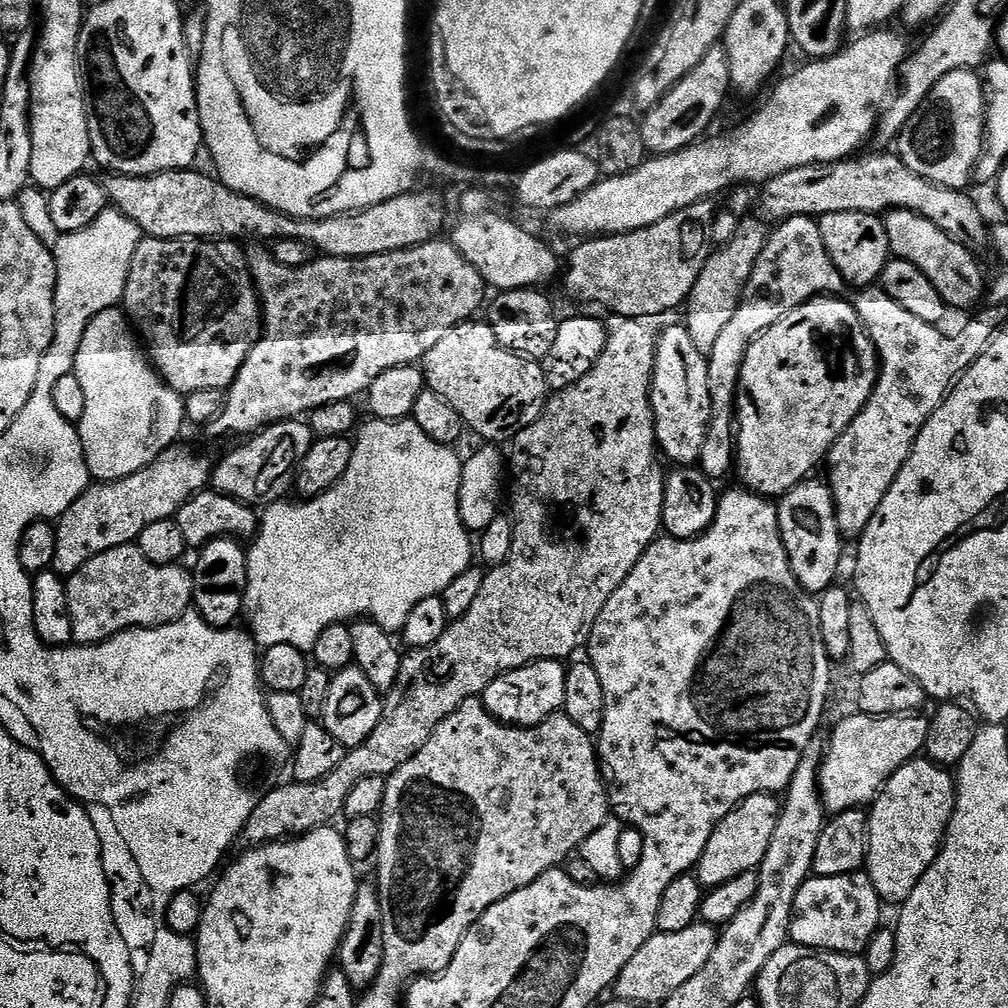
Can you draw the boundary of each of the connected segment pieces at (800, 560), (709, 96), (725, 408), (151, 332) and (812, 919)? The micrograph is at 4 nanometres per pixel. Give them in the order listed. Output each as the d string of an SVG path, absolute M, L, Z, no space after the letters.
M809 478L794 486L779 497L776 513L780 523L780 537L786 546L786 554L790 558L790 566L798 578L798 582L808 592L819 594L837 583L836 571L840 568L840 540L842 533L836 521L836 503L832 497L832 490L823 479Z
M722 46L714 47L674 90L658 102L658 106L647 109L643 113L644 120L639 121L642 142L645 150L652 156L669 156L697 143L705 135L704 132L716 120L720 107L724 104L724 95L732 92L730 82L730 62L726 58L726 50Z
M795 216L794 218L790 218L789 220L777 223L775 227L771 229L768 241L766 242L766 246L762 250L762 254L758 258L758 262L754 266L754 274L750 274L750 282L746 286L746 290L744 291L744 299L740 301L740 305L738 306L738 310L734 310L734 318L730 318L730 322L724 329L722 330L722 334L720 337L714 342L714 350L710 350L706 353L708 357L708 381L710 382L710 402L712 403L712 425L710 426L710 430L706 434L706 446L702 446L702 454L700 455L700 459L698 461L699 467L703 470L703 472L710 477L714 482L719 481L719 476L724 476L728 472L728 467L733 467L734 464L734 409L736 407L736 387L738 386L738 382L740 381L740 367L742 366L742 362L744 361L744 355L746 354L746 350L753 344L754 341L761 336L768 329L769 323L773 320L780 320L786 314L790 314L794 311L798 306L802 306L803 304L807 304L808 301L814 300L820 297L823 297L825 294L840 294L842 290L845 291L846 285L844 279L840 277L838 274L838 270L833 266L832 259L830 258L830 254L826 250L826 246L822 242L822 234L820 233L820 225L817 223L815 219L811 216Z
M153 236L141 239L138 250L134 250L134 258L128 271L122 308L131 327L138 333L152 367L160 373L160 377L166 384L180 393L181 397L194 394L194 390L218 390L219 392L227 390L234 382L238 370L242 370L242 362L246 362L246 354L250 354L262 331L260 295L256 293L256 285L253 284L252 275L248 272L245 249L231 240L159 240Z
M863 871L854 872L850 876L813 875L800 887L794 898L788 939L793 944L801 944L803 948L818 948L822 952L844 952L847 956L855 956L863 953L872 941L873 934L881 927L880 908L881 898Z

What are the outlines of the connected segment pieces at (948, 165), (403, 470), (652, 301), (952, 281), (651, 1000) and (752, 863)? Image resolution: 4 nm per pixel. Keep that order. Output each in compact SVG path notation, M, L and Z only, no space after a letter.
M967 68L946 74L900 131L898 155L914 174L947 188L967 189L984 152L986 85L979 71Z
M372 418L369 421L364 429L361 427L355 433L350 466L346 466L346 474L342 474L342 478L333 488L317 496L301 499L299 501L301 504L288 504L289 502L269 504L259 517L258 531L251 541L252 548L250 544L247 549L248 585L243 615L246 620L248 616L247 627L250 629L250 635L261 649L270 646L294 646L299 652L308 654L311 653L314 642L318 642L318 634L322 634L326 626L348 624L361 618L374 621L387 632L403 633L410 610L414 610L414 606L418 606L422 598L440 596L446 590L446 586L450 586L450 582L458 578L458 574L473 567L474 540L459 514L460 483L464 469L462 456L456 453L455 447L426 438L426 434L422 434L422 430L418 430L418 426L410 418L394 421Z
M711 199L694 202L686 210L654 222L642 230L623 232L617 236L585 239L566 260L564 284L576 300L589 300L609 308L620 318L652 318L672 312L683 305L702 274L713 247L710 226L718 211Z
M894 210L883 217L886 226L886 238L892 247L891 255L898 260L909 260L934 282L934 290L942 294L944 303L949 309L972 308L986 296L986 279L980 264L973 253L962 247L954 238L942 234L934 222L926 222L918 214L910 210Z
M703 922L692 924L686 930L677 930L675 934L657 932L644 943L638 954L634 954L634 958L630 958L630 962L626 962L626 966L622 966L622 974L618 974L614 985L615 999L634 1002L637 1006L663 1005L674 990L678 990L678 986L690 982L690 978L694 978L694 974L698 974L698 970L710 962L717 939L717 929Z
M759 792L750 798L746 798L710 834L710 842L706 842L706 850L702 850L702 858L697 862L694 875L705 890L722 886L724 882L730 882L730 878L738 878L738 874L746 874L759 869L760 863L766 858L766 850L770 850L770 838L774 838L774 826L780 821L782 804L775 795Z

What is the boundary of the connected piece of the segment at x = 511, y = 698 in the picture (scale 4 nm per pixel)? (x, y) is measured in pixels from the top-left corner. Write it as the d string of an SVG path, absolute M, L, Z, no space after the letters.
M539 660L518 670L510 670L490 682L490 686L484 691L482 699L486 710L502 724L533 728L535 724L541 724L548 716L563 709L567 673L568 668L559 660Z

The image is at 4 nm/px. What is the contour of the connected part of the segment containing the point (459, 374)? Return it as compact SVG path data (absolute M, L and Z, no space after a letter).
M483 319L463 320L454 330L449 330L430 350L426 350L422 361L424 383L434 390L434 394L442 394L454 410L464 419L465 429L469 433L477 432L484 442L510 442L526 426L530 426L544 412L544 405L550 399L548 379L544 377L543 367L537 361L517 352L506 350L494 338L494 330Z

